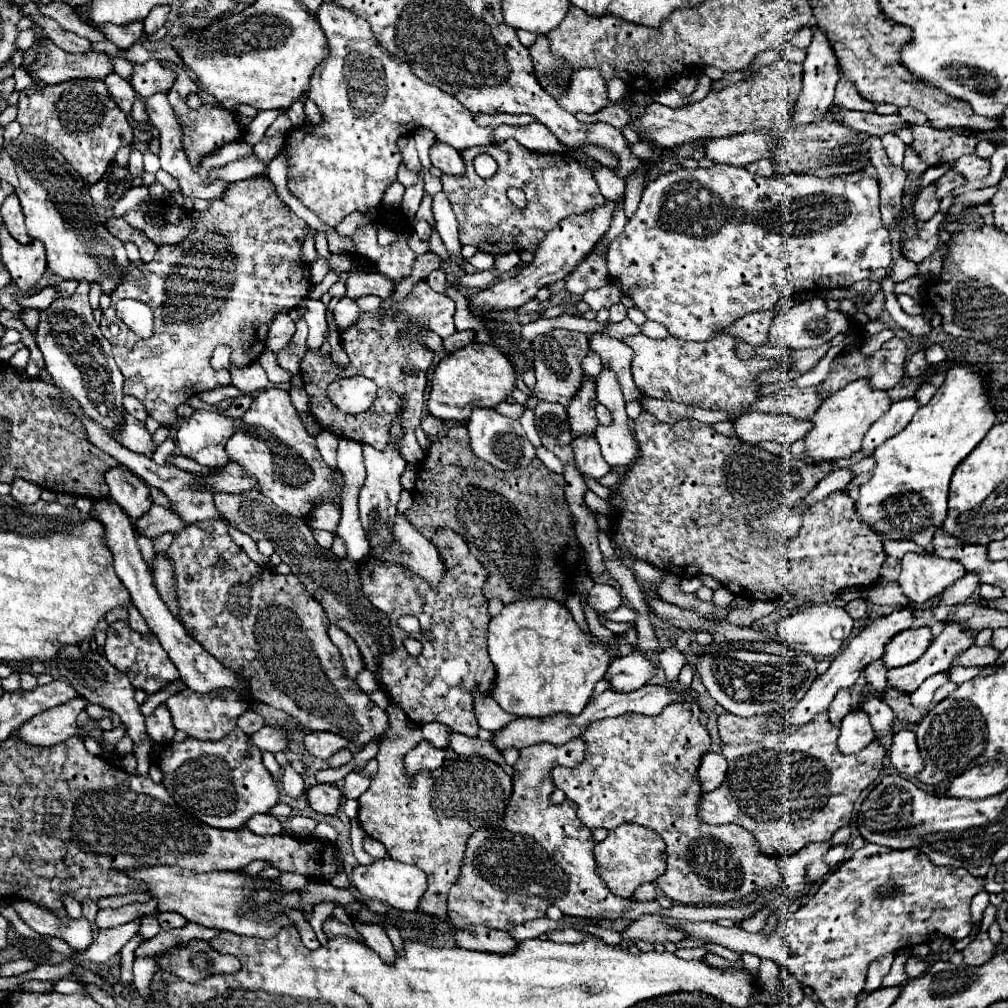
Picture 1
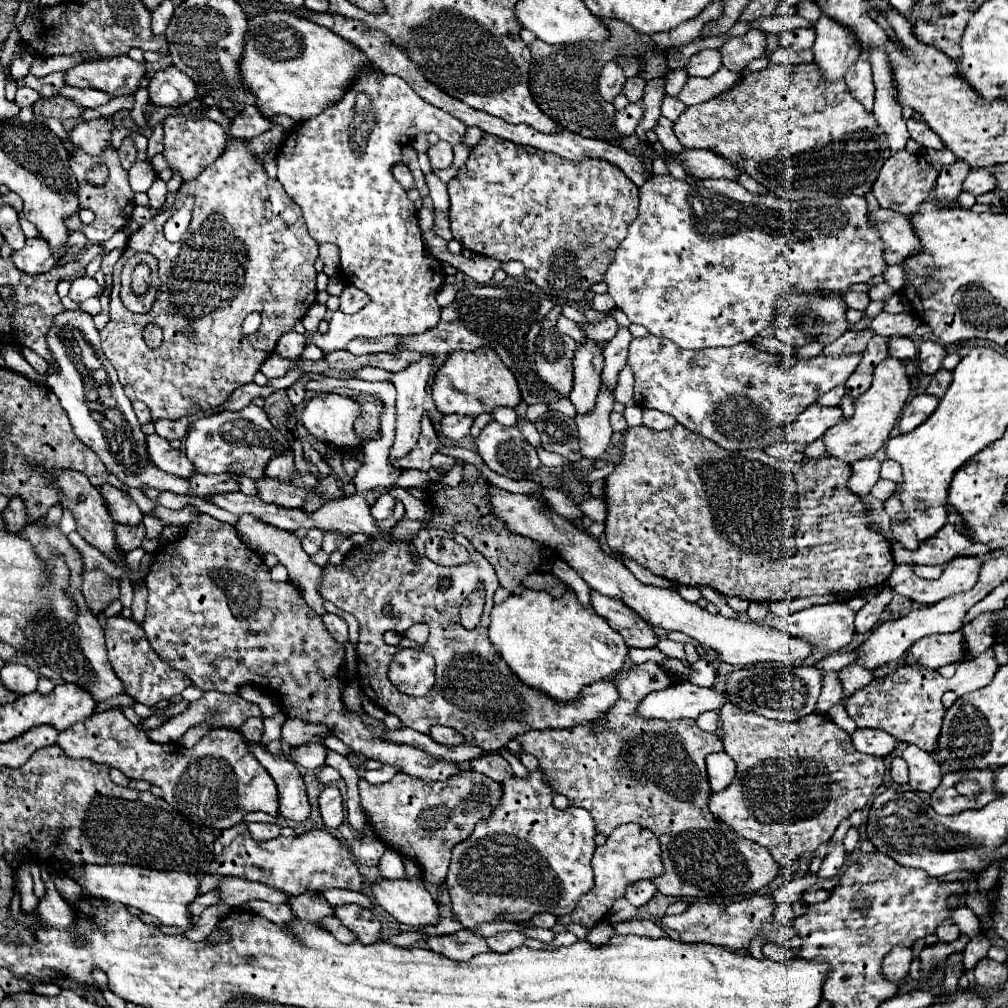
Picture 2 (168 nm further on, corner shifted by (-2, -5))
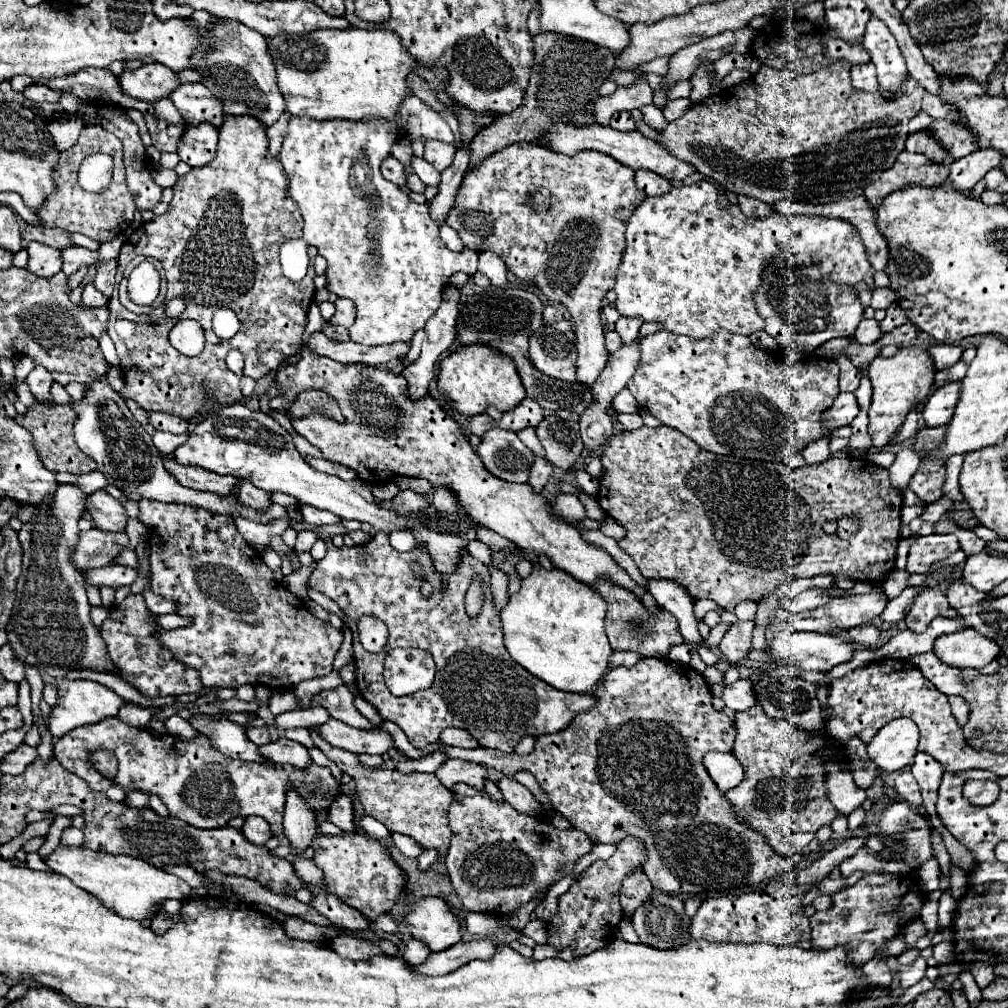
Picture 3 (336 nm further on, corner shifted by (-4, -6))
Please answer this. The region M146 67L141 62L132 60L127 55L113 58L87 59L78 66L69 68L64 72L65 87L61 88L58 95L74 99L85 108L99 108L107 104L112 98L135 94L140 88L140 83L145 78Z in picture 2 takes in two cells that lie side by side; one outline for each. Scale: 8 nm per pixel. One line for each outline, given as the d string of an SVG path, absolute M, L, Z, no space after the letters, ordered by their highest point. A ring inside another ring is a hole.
M127 55L87 59L64 72L65 84L80 89L102 90L114 97L135 94L146 67Z
M65 85L64 88L61 88L58 95L74 99L74 101L80 103L81 106L91 109L99 108L99 106L107 104L114 98L114 96L110 96L102 90L80 89L69 87L67 85Z

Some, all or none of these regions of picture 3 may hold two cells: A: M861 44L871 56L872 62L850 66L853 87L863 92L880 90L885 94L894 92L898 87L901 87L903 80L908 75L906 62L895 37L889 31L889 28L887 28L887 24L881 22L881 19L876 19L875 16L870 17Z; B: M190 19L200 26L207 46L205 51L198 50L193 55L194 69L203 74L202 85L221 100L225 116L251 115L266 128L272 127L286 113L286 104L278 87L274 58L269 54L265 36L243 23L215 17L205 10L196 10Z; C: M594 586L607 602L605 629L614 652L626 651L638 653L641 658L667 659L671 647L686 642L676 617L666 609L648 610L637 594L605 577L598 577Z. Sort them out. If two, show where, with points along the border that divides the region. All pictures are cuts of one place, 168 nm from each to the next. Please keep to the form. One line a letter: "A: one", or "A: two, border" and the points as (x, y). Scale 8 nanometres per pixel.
A: two, border (872, 62), (876, 76), (879, 89)
B: one
C: one

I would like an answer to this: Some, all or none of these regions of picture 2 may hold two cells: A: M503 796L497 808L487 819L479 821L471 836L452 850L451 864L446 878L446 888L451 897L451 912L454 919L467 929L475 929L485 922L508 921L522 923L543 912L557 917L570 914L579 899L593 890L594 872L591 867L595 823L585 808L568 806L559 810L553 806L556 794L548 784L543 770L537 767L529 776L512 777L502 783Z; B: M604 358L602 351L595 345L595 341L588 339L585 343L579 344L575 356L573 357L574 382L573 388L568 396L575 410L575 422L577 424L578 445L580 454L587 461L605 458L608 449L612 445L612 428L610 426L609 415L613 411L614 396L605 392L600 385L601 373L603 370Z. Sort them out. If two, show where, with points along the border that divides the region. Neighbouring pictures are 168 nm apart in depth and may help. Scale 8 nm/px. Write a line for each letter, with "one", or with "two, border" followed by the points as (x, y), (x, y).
A: one
B: two, border (601, 386), (592, 411), (577, 415)

